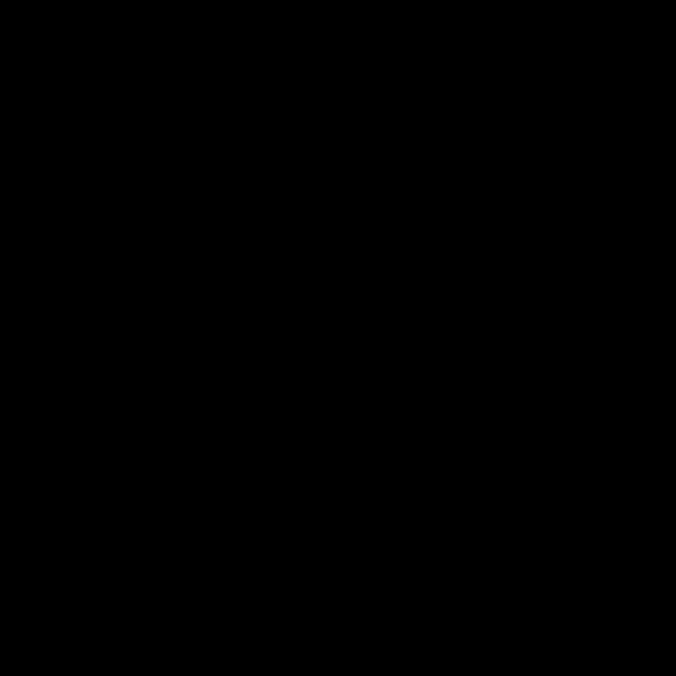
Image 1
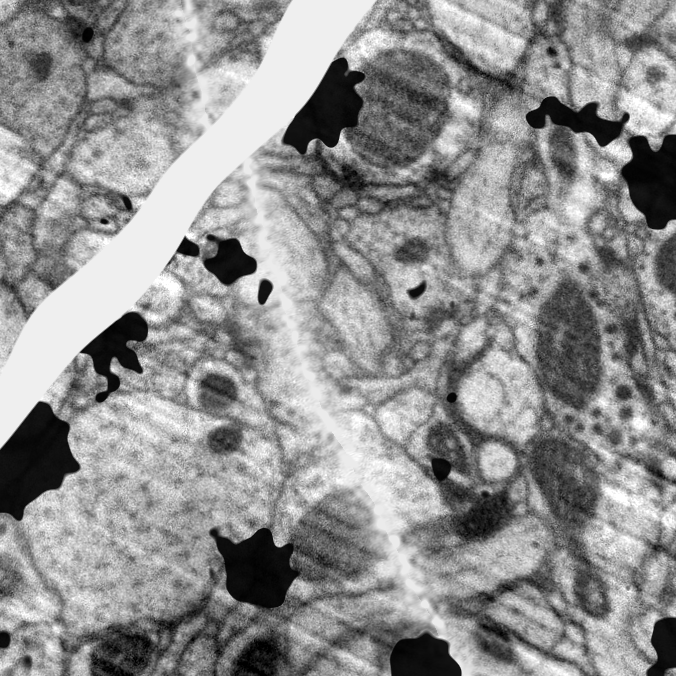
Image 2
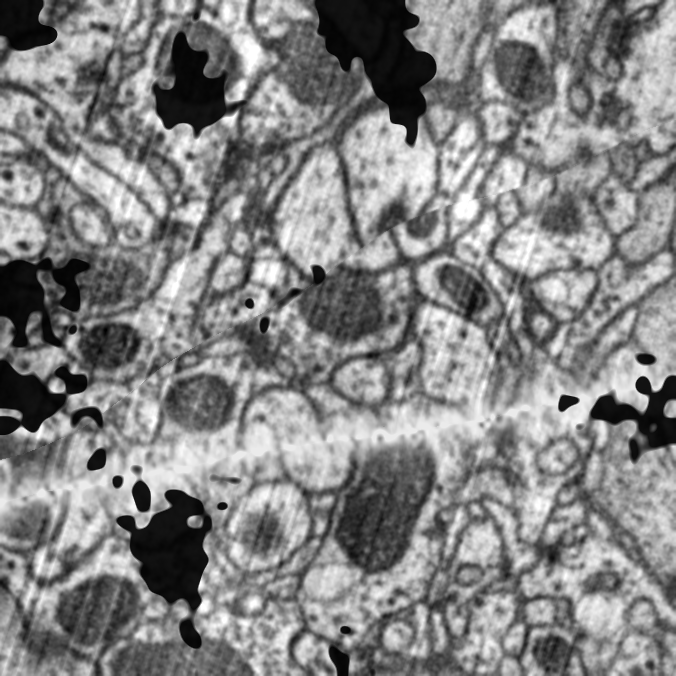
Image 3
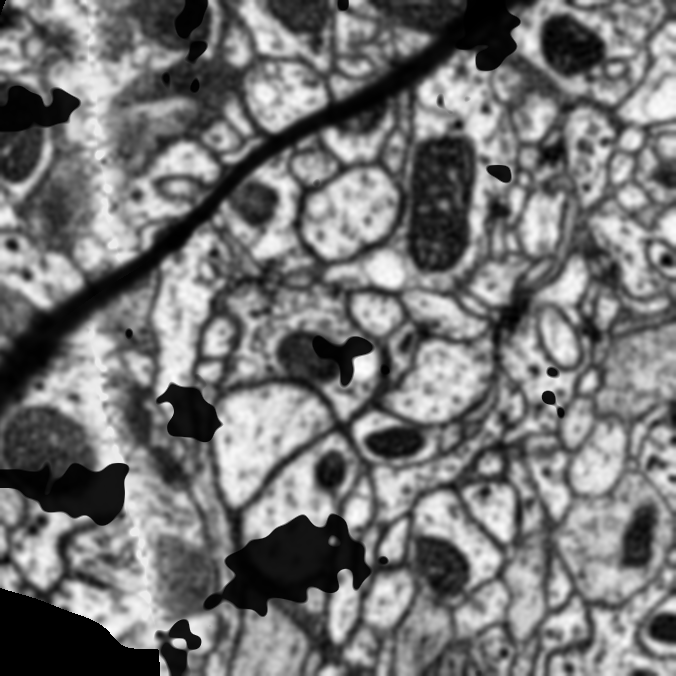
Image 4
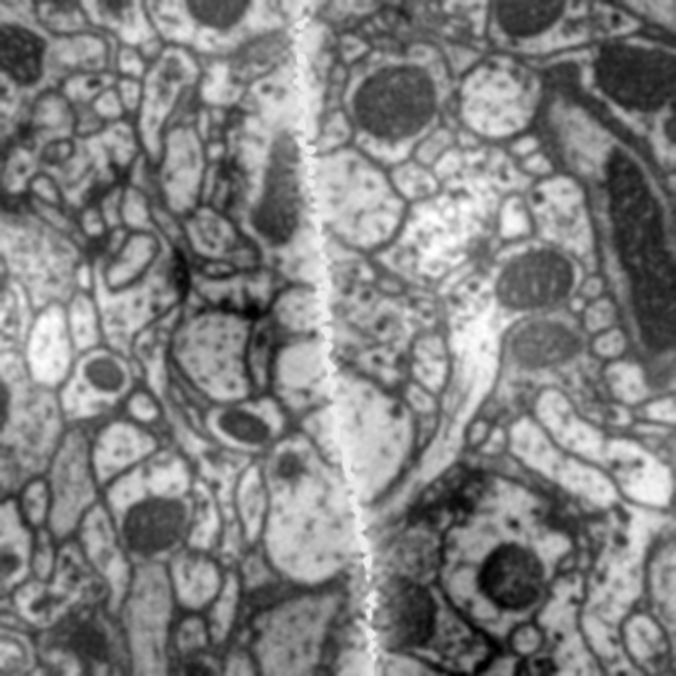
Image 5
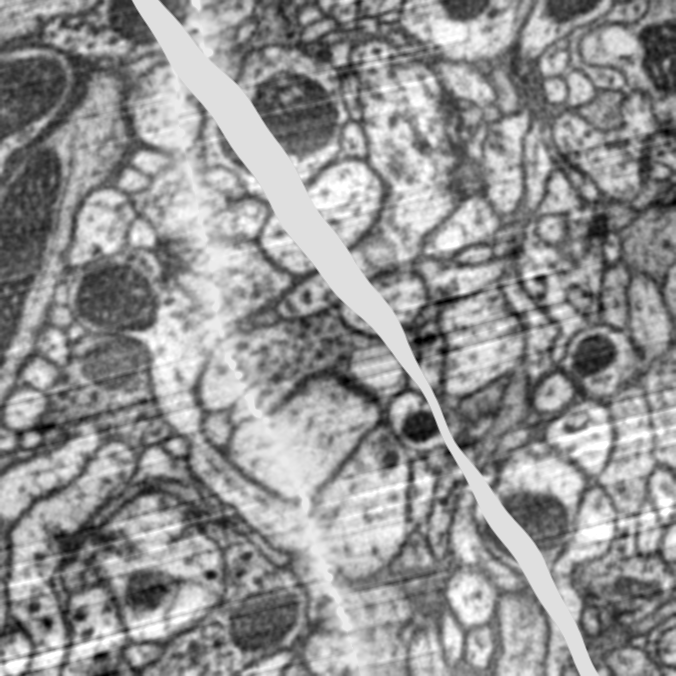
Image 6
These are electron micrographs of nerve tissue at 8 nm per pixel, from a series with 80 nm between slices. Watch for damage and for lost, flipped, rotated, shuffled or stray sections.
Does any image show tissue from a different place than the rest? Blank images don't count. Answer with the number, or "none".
2

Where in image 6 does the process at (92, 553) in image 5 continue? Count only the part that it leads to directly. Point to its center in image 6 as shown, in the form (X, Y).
(594, 532)

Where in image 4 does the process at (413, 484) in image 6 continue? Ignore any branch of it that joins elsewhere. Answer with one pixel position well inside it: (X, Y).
(343, 601)

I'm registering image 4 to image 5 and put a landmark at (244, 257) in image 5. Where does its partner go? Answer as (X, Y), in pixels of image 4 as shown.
(451, 284)

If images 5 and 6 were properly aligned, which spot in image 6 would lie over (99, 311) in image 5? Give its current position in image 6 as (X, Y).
(599, 294)

